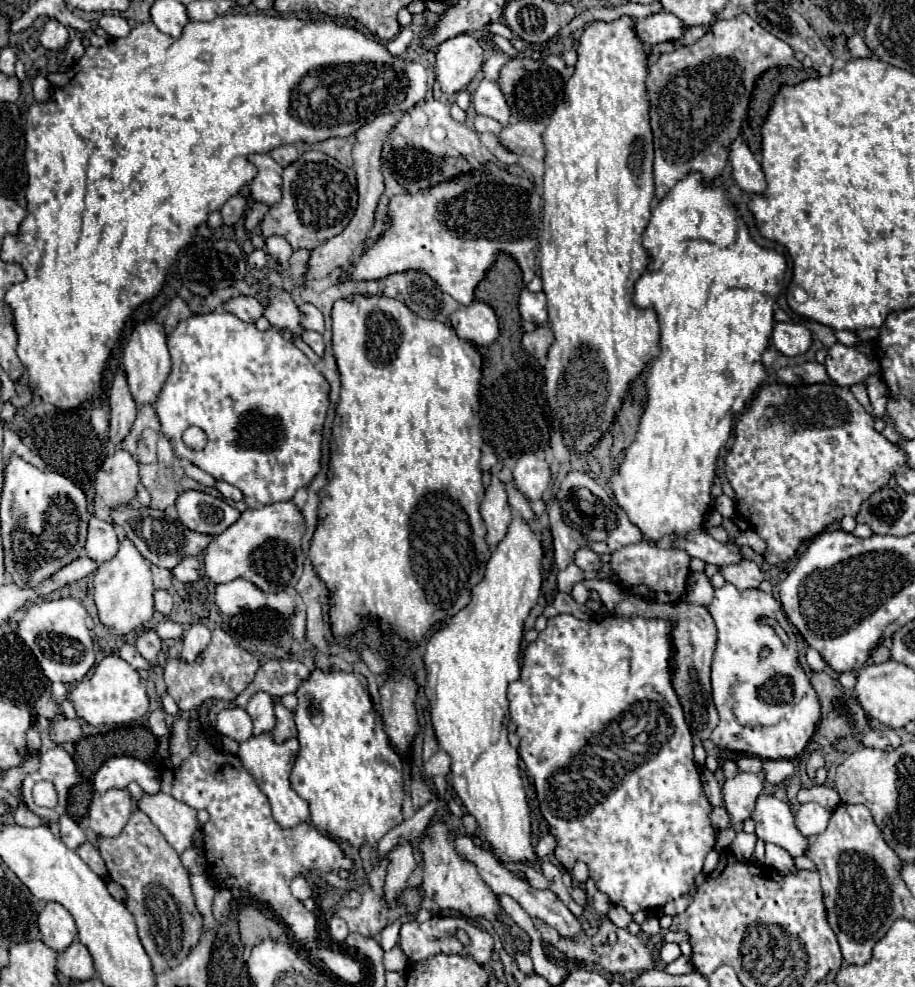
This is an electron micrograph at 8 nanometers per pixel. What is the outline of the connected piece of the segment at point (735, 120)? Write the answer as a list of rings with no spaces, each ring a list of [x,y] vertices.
[[[740,13],[730,21],[714,21],[702,39],[672,53],[662,53],[658,61],[648,67],[646,95],[650,101],[650,125],[656,151],[654,181],[658,199],[662,199],[680,179],[692,171],[700,171],[706,183],[712,183],[722,173],[728,163],[730,145],[738,139],[746,119],[756,81],[764,71],[786,65],[790,65],[790,47],[760,27],[752,17]]]

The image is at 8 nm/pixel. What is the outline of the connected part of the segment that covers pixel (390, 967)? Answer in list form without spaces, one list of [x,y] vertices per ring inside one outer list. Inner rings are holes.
[[[394,947],[384,953],[384,969],[386,971],[404,971],[408,965],[406,955],[400,951],[400,947]]]

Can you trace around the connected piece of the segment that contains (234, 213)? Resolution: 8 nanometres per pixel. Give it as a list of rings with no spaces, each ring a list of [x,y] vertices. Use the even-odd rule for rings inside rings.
[[[234,195],[234,197],[230,197],[228,201],[226,201],[226,205],[220,209],[220,215],[222,215],[222,219],[224,219],[224,223],[226,225],[234,225],[234,223],[238,223],[240,219],[244,219],[244,215],[246,215],[246,209],[248,209],[248,197],[246,195]]]

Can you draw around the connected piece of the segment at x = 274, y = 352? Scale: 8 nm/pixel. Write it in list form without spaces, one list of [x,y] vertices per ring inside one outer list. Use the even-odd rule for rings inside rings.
[[[216,309],[208,315],[192,315],[190,319],[180,321],[180,325],[174,329],[174,333],[168,335],[168,349],[170,349],[170,357],[172,357],[172,371],[170,371],[170,375],[168,375],[168,379],[166,379],[158,399],[154,403],[154,409],[156,409],[156,415],[160,419],[162,433],[172,443],[178,457],[188,457],[196,467],[210,473],[216,481],[226,481],[230,485],[236,485],[246,497],[256,497],[262,505],[288,501],[288,499],[294,497],[296,489],[306,487],[314,479],[314,475],[320,471],[320,441],[322,441],[322,425],[324,425],[326,411],[328,411],[330,385],[322,377],[322,373],[312,365],[312,361],[308,361],[308,357],[294,343],[284,341],[282,335],[276,329],[260,331],[260,329],[256,329],[254,323],[244,323],[238,317],[234,317],[232,313]],[[190,425],[196,425],[196,427],[204,429],[204,433],[208,435],[208,445],[202,451],[188,449],[182,441],[182,433]]]

